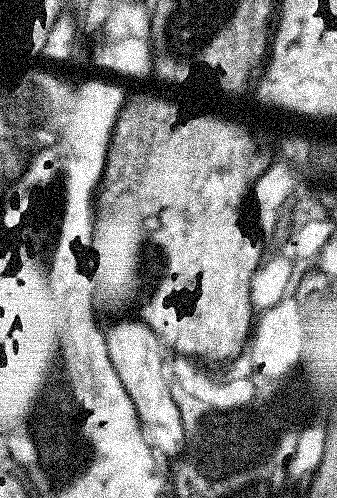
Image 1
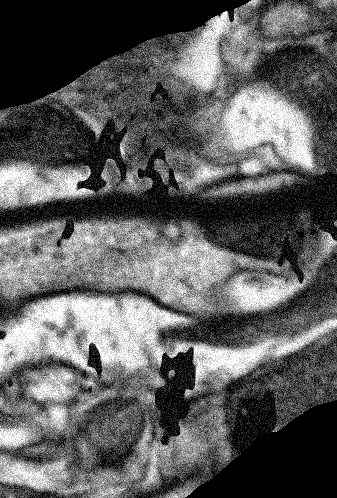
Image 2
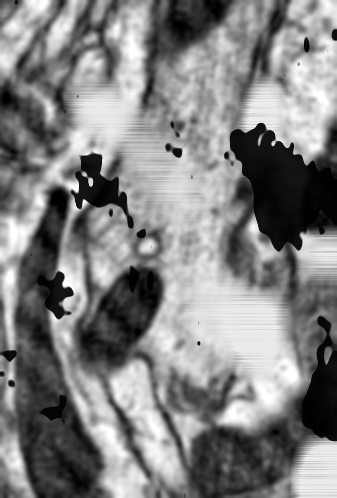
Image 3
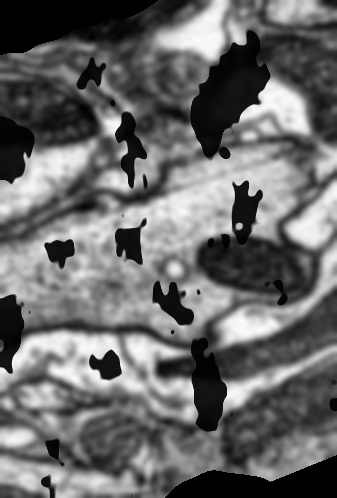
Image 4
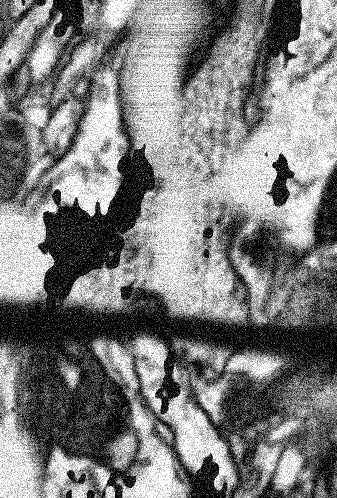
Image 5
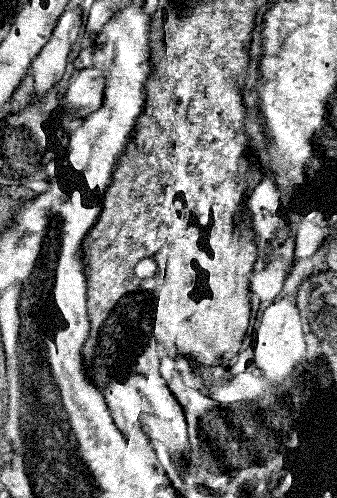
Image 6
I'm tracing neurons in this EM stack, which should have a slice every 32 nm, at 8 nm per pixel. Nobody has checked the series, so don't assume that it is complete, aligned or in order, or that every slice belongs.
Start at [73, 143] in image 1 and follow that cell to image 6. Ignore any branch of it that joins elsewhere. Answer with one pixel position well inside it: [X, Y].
[74, 476]

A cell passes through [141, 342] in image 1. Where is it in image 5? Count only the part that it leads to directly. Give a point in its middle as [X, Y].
[196, 445]

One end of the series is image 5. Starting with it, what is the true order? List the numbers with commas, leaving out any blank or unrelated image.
5, 2, 4, 3, 6, 1

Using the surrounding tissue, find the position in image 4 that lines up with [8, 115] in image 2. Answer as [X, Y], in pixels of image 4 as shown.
[12, 94]

